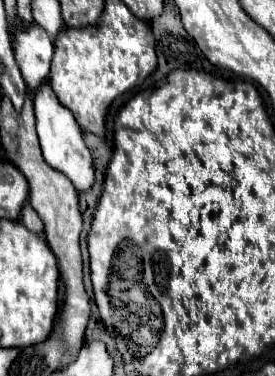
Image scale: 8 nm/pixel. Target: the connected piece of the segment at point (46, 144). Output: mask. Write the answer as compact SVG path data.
M45 83L43 87L39 87L39 91L33 93L33 105L37 115L37 135L45 161L57 171L61 171L65 177L69 177L77 191L87 191L93 185L93 161L89 149L83 143L83 131L77 125L75 117L67 111L67 107L59 103L49 83Z

